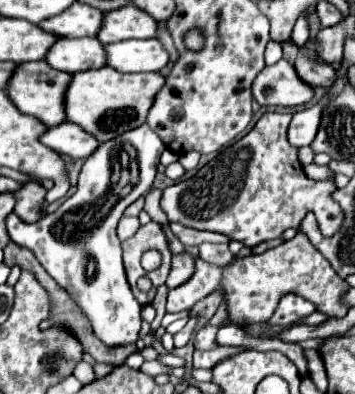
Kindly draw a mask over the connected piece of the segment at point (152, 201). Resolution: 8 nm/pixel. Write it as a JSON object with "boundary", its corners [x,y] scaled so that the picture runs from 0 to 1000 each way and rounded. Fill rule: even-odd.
{"boundary":[[[445,477],[423,482],[423,487],[411,492],[411,523],[406,523],[406,533],[417,538],[417,548],[423,548],[434,563],[445,563],[445,569],[456,569],[456,574],[473,574],[479,563],[473,563],[468,543],[462,543],[456,528],[451,528],[451,497],[456,497],[456,482],[445,482]]]}

